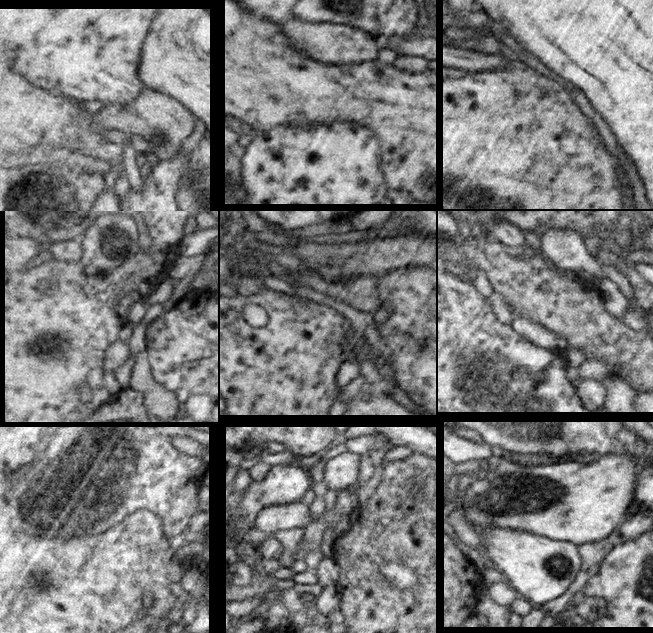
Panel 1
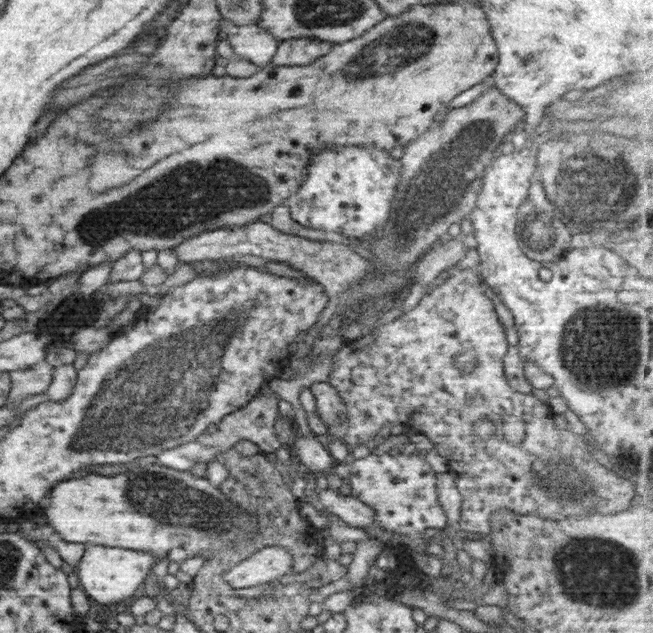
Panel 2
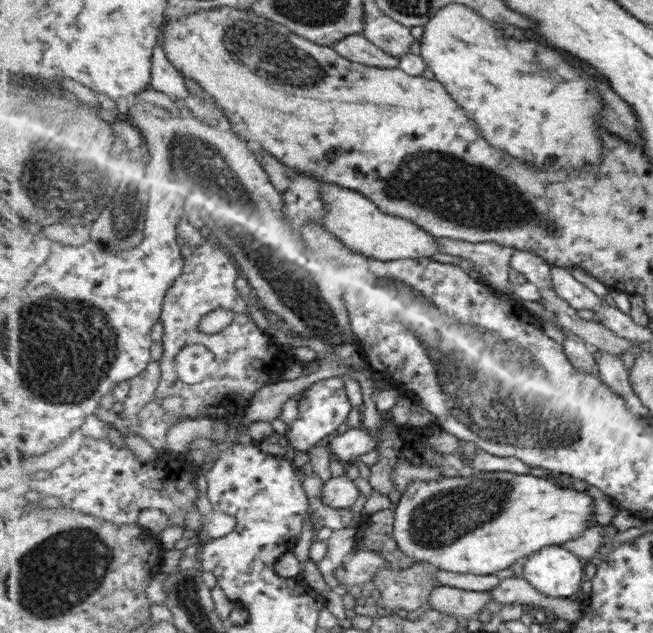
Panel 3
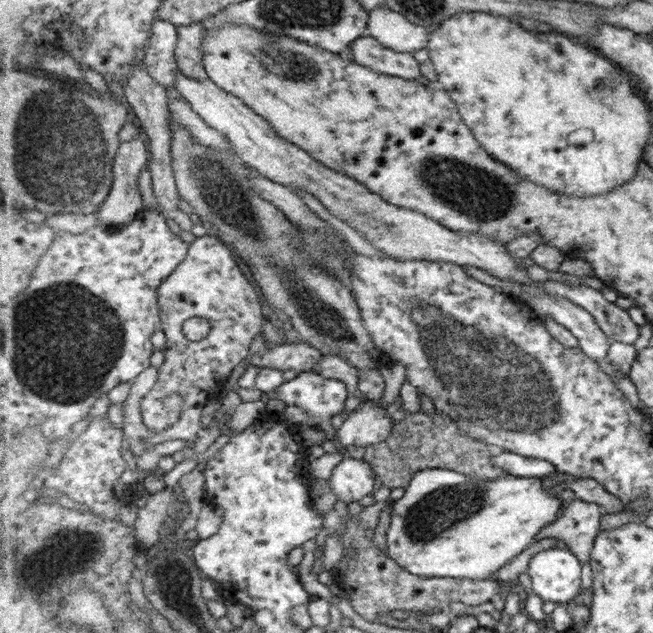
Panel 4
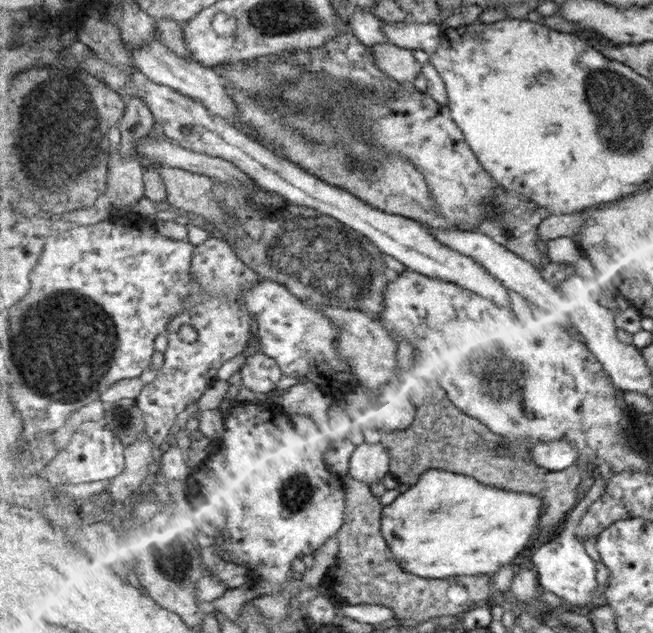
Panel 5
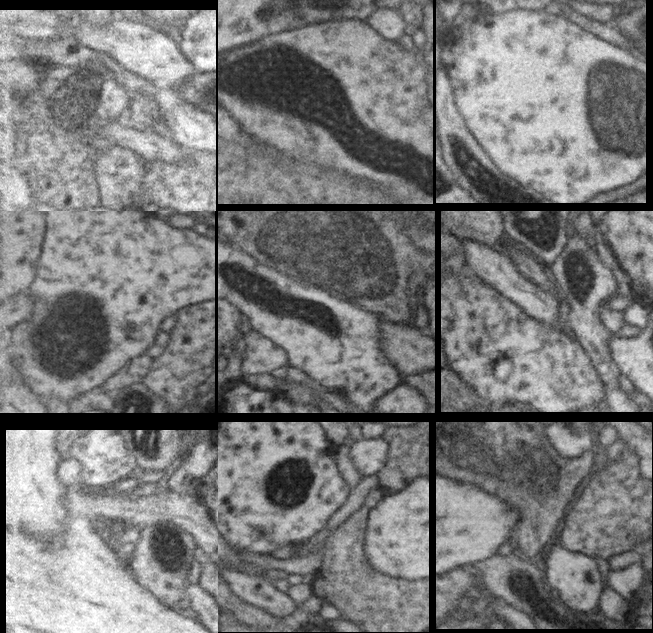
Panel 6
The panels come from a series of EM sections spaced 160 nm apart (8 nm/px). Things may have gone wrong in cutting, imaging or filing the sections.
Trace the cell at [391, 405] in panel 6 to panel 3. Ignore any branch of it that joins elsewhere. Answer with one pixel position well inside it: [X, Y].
[354, 443]

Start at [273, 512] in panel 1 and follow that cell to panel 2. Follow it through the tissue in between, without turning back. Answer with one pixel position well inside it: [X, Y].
[351, 512]

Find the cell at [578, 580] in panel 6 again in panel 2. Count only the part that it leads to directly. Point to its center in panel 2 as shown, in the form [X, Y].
[107, 574]

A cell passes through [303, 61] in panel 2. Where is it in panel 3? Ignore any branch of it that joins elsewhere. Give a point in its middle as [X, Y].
[358, 49]

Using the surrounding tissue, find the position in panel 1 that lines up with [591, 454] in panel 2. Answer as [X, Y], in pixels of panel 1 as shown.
[52, 459]

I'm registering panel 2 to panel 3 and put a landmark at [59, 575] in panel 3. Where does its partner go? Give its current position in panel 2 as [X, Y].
[598, 573]

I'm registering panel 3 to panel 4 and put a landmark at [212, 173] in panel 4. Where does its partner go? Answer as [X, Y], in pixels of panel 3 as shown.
[207, 171]

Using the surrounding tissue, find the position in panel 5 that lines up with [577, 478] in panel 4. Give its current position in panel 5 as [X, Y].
[582, 475]

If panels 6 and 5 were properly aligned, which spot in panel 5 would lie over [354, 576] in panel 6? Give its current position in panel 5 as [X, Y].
[366, 575]

